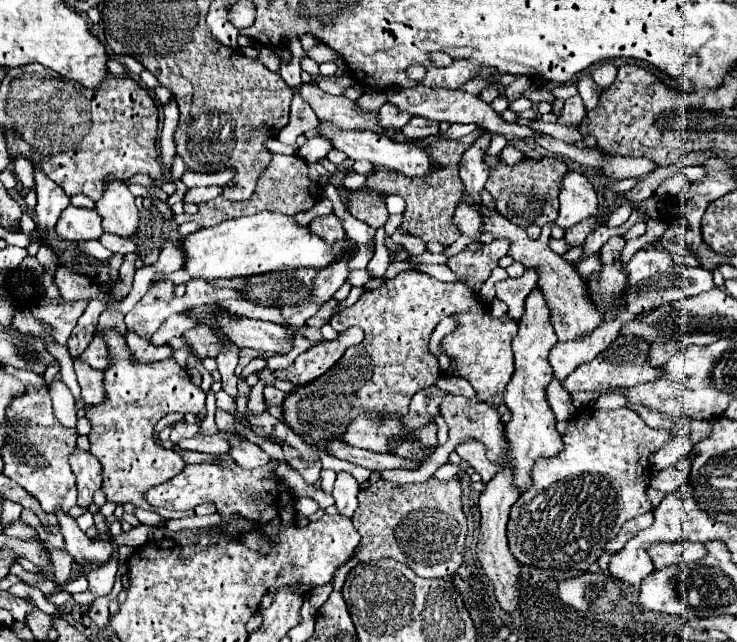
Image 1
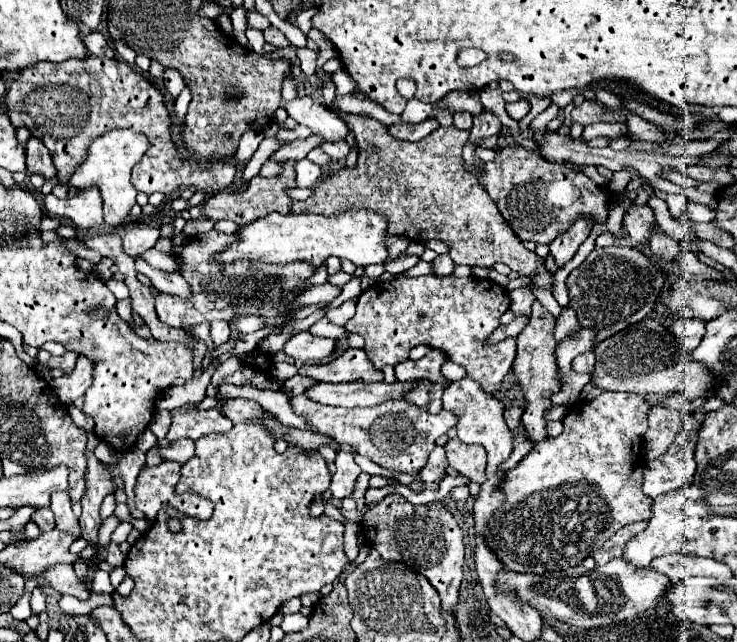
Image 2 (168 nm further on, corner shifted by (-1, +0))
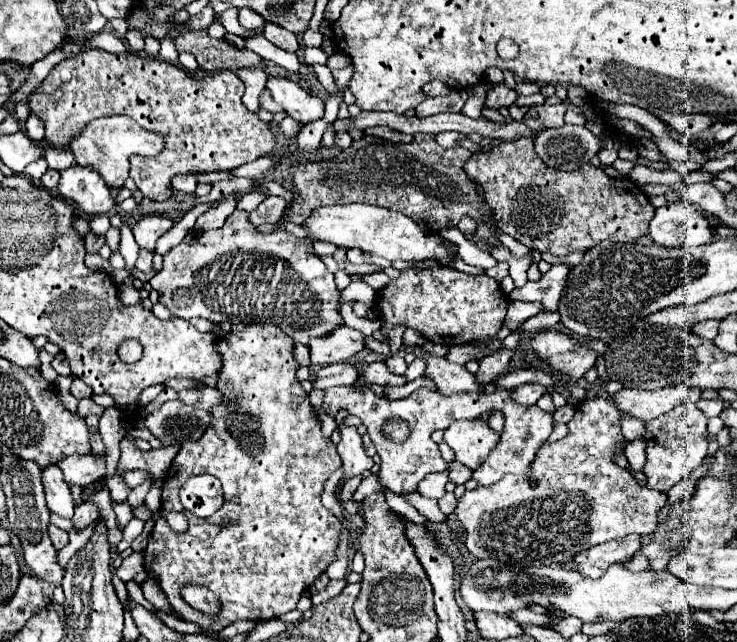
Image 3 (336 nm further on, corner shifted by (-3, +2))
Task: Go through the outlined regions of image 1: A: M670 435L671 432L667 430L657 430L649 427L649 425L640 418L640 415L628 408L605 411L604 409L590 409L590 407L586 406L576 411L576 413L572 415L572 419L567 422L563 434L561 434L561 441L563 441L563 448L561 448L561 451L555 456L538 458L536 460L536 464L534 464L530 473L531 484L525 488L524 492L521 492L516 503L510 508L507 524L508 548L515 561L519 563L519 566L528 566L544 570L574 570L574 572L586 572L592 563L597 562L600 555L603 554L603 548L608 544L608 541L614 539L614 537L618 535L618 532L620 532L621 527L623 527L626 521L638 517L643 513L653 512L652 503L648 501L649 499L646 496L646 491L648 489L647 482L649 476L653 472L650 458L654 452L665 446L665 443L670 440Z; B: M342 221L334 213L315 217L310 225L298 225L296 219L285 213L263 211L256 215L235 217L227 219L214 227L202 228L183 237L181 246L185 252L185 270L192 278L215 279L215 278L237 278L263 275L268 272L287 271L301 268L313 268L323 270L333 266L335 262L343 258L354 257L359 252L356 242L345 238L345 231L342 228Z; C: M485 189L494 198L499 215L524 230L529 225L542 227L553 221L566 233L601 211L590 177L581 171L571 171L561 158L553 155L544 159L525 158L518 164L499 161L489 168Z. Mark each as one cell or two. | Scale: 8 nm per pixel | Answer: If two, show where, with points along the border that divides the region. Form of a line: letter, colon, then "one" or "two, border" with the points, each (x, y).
A: one
B: two, border (309, 225), (310, 230), (314, 234), (330, 243), (344, 238)
C: two, border (570, 170), (562, 179), (558, 195), (558, 214), (555, 221)

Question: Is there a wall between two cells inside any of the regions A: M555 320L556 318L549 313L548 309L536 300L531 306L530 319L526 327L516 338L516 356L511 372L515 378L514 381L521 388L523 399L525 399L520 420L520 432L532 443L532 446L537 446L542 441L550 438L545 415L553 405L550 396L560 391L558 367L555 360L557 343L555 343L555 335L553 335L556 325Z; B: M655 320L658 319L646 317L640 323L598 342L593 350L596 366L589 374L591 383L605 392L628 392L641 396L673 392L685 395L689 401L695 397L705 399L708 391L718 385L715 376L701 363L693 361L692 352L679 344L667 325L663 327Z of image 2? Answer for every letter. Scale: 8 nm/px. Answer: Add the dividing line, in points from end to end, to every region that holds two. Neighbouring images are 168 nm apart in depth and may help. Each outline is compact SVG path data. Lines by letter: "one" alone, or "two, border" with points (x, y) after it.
A: one
B: one

